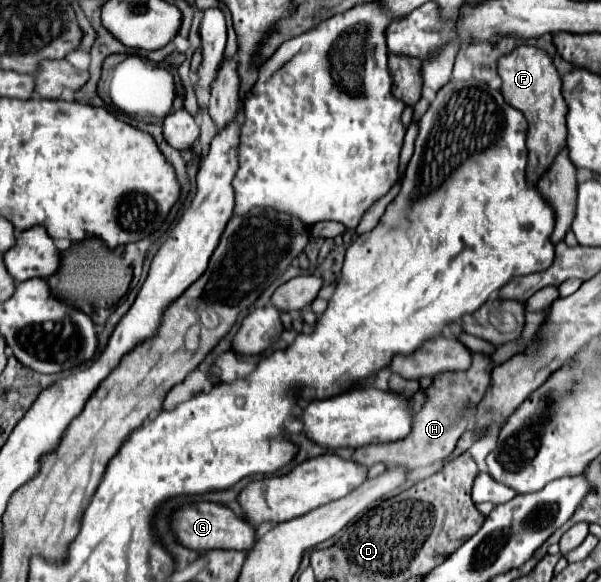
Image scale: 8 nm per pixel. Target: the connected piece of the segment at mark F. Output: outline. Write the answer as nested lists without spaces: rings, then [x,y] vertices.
[[[518,46],[514,52],[498,60],[498,74],[502,78],[504,100],[524,112],[528,120],[528,184],[538,184],[538,176],[550,168],[550,160],[566,146],[566,102],[562,98],[562,80],[552,64],[552,58],[534,46]]]

